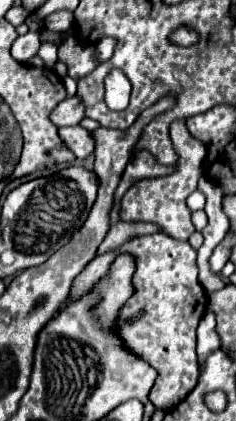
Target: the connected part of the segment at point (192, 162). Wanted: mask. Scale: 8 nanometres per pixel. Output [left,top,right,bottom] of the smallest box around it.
[120,120,206,242]

